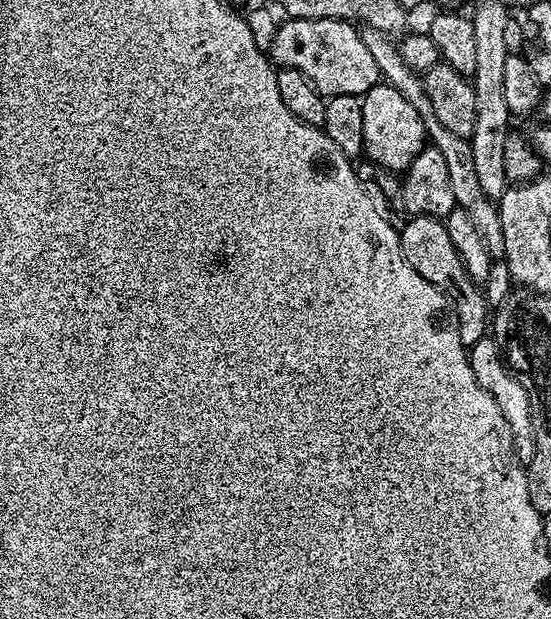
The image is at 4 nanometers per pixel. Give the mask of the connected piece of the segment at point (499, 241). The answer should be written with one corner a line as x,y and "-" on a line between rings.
363,26
359,28
359,37
361,42
365,42
369,54
373,54
373,59
377,61
377,70
380,77
386,83
392,84
398,92
405,94
405,98
421,118
430,143
437,150
441,150
441,154
445,158
445,166
449,170
449,186
453,190
456,205
463,208
465,214
469,214
477,234
481,234
481,242
485,242
487,251
491,253
492,257
502,257
505,234
501,234
499,209
496,201
489,199
485,190
481,190
481,182
477,179
477,169
473,166
473,150
471,149
470,139
453,134
453,130
445,130
445,126
441,126
441,122
437,122
437,114
433,114
433,106
423,89
420,73
410,68
405,62
405,58
399,56
398,47
392,43
386,32

